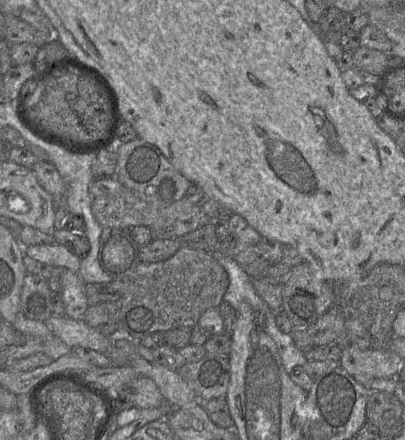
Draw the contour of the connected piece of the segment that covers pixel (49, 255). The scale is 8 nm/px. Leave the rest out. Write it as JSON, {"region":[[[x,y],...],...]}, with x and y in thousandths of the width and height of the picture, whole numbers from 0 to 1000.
{"region":[[[151,555],[74,557],[57,561],[57,570],[59,580],[128,607],[158,607],[185,620],[195,618],[200,589]]]}

